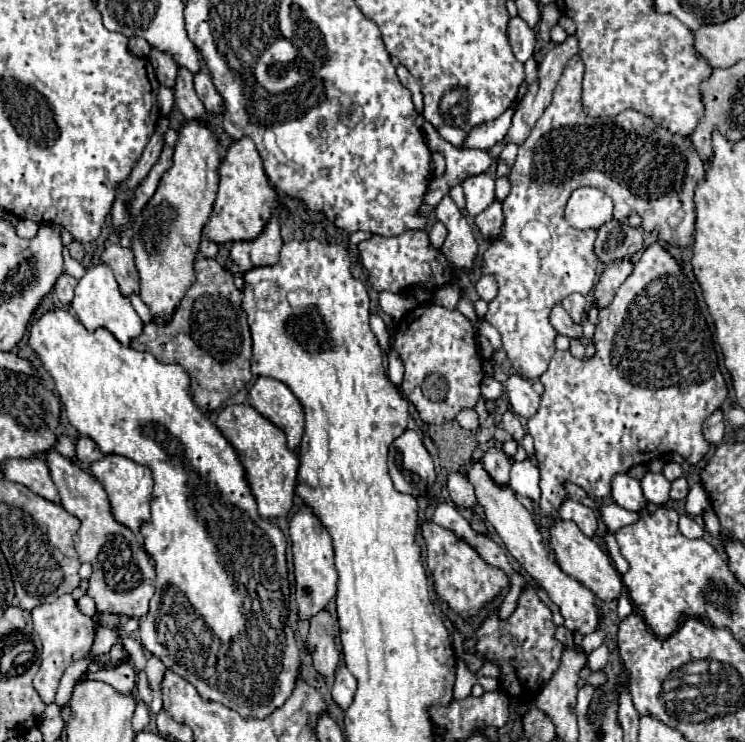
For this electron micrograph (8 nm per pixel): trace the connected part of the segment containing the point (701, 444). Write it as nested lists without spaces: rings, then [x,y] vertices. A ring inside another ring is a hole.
[[[658,243],[650,245],[642,253],[642,257],[634,263],[632,275],[622,283],[622,287],[618,289],[618,293],[612,299],[610,307],[602,307],[600,309],[594,343],[596,343],[596,355],[594,357],[588,357],[588,359],[578,359],[570,351],[556,351],[552,355],[552,359],[550,359],[550,365],[546,369],[546,373],[540,377],[540,383],[544,385],[544,393],[542,393],[542,401],[540,401],[540,407],[538,407],[536,415],[528,419],[528,431],[534,437],[536,457],[540,461],[540,467],[538,469],[542,469],[540,471],[542,473],[542,479],[540,479],[542,497],[538,501],[538,513],[542,517],[552,517],[558,511],[558,507],[562,505],[562,501],[568,499],[568,491],[566,491],[564,483],[574,483],[574,485],[582,487],[594,499],[604,499],[604,497],[610,495],[610,483],[612,483],[612,477],[614,475],[628,473],[634,465],[646,465],[652,459],[662,457],[662,453],[680,453],[686,461],[698,463],[708,453],[708,449],[710,449],[708,441],[702,437],[702,423],[706,421],[708,415],[712,415],[716,409],[720,409],[720,405],[728,397],[726,381],[724,381],[724,377],[722,377],[722,373],[718,369],[716,351],[714,351],[714,345],[712,345],[712,335],[710,335],[710,331],[706,327],[706,321],[704,321],[704,317],[702,317],[702,313],[700,313],[700,309],[696,305],[696,295],[692,291],[692,285],[684,277],[682,269],[672,259],[672,255],[666,253]]]

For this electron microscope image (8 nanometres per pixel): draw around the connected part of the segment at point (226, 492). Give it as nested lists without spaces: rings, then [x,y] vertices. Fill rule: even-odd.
[[[48,311],[44,313],[30,329],[30,347],[38,353],[42,359],[44,369],[54,377],[56,389],[60,393],[60,401],[66,409],[68,421],[82,433],[96,441],[102,453],[106,455],[124,455],[144,467],[150,467],[154,475],[154,493],[152,493],[152,517],[150,525],[142,525],[144,535],[144,549],[154,559],[156,565],[156,593],[150,599],[150,611],[140,621],[140,641],[142,645],[156,655],[166,669],[174,671],[176,675],[182,675],[188,683],[196,687],[196,691],[206,701],[222,703],[224,707],[230,707],[232,711],[238,711],[244,719],[266,719],[266,715],[272,715],[286,699],[292,695],[298,677],[300,677],[300,649],[296,645],[294,631],[290,629],[288,621],[288,601],[290,601],[290,587],[288,587],[288,567],[286,567],[286,539],[278,525],[270,523],[268,519],[262,519],[256,511],[256,499],[252,495],[250,483],[246,479],[246,471],[238,459],[236,449],[230,445],[230,441],[212,425],[212,421],[198,409],[190,395],[190,377],[186,371],[178,365],[164,365],[154,359],[154,355],[148,355],[146,351],[134,351],[130,347],[124,347],[108,329],[96,329],[88,333],[78,319],[74,319],[68,311]]]

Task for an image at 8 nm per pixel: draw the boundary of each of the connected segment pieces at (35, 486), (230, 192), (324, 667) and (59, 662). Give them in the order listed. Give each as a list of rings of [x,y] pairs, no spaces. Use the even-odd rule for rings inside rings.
[[[42,457],[34,459],[8,459],[2,463],[2,473],[8,481],[22,483],[36,495],[60,503],[58,489],[54,487],[54,481],[50,479],[50,469]]]
[[[242,137],[230,145],[228,153],[224,155],[218,167],[218,175],[218,197],[210,221],[204,227],[204,237],[218,245],[228,241],[250,241],[258,237],[270,219],[272,205],[278,205],[278,199],[268,185],[268,177],[262,169],[262,159],[250,137]]]
[[[322,609],[310,619],[310,635],[308,635],[308,649],[314,659],[314,667],[322,675],[332,675],[340,661],[340,651],[334,641],[334,617],[328,609]]]
[[[62,595],[54,603],[34,607],[32,609],[32,623],[34,623],[34,631],[40,635],[40,641],[44,647],[42,665],[40,665],[40,671],[36,673],[34,687],[42,695],[44,703],[52,703],[64,669],[70,663],[90,655],[90,649],[94,645],[94,635],[96,635],[96,623],[92,617],[86,617],[78,611],[78,605],[72,599],[72,595]]]

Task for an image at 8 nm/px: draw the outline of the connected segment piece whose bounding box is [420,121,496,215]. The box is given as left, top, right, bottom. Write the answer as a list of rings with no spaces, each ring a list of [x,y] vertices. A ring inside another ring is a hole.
[[[428,121],[422,125],[422,133],[430,151],[440,151],[446,157],[446,173],[432,179],[428,193],[424,197],[424,205],[420,209],[424,215],[428,215],[440,203],[440,199],[450,193],[450,187],[462,185],[470,175],[486,173],[490,165],[496,161],[496,157],[490,151],[466,149],[466,147],[458,149],[446,143]]]

